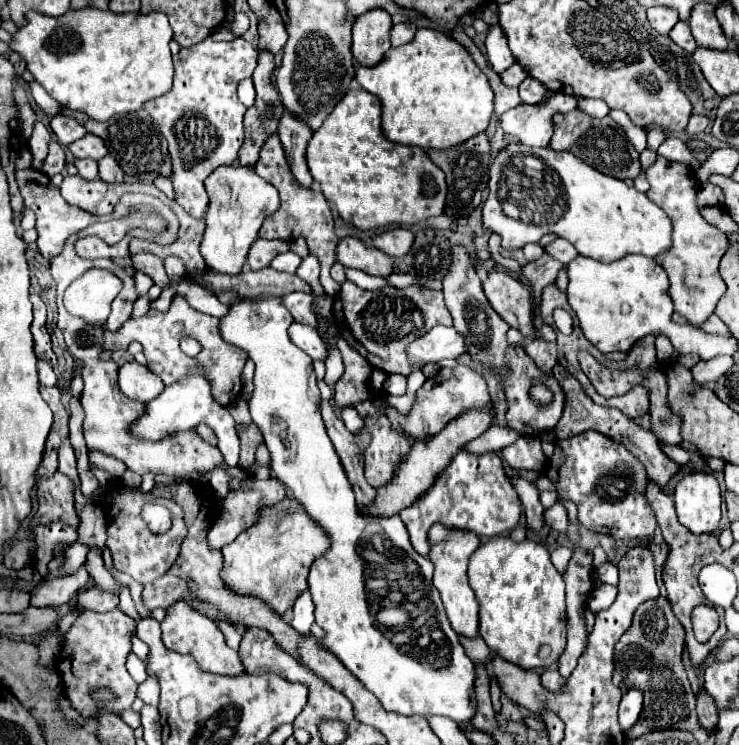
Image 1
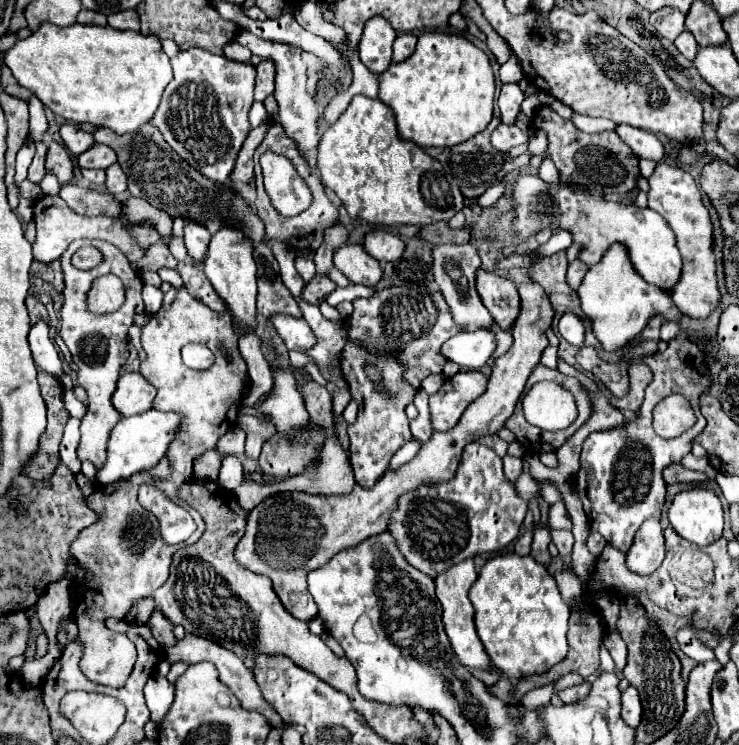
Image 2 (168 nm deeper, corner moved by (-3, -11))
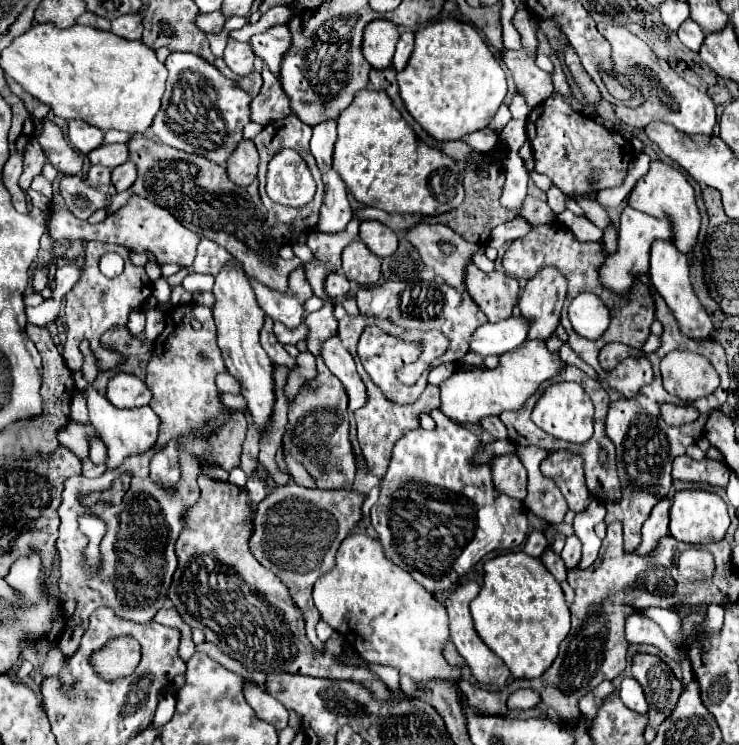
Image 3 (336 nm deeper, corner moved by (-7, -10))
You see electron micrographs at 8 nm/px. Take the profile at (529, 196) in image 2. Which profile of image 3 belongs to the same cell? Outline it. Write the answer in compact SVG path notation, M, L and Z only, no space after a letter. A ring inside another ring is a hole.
M656 241L652 245L652 257L650 257L650 279L654 283L654 287L658 289L658 293L664 297L670 313L674 315L678 329L684 337L702 343L702 341L712 341L716 335L716 327L710 319L710 315L706 313L706 309L702 307L702 303L698 301L690 277L688 277L688 259L684 253L680 253L672 243L664 243L664 241Z

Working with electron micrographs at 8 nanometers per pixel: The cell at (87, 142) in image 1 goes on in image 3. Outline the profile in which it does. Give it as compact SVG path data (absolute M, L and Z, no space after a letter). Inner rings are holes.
M112 143L112 145L100 145L98 149L94 149L90 155L90 163L92 165L104 165L104 167L118 167L120 163L128 161L128 145L124 143Z

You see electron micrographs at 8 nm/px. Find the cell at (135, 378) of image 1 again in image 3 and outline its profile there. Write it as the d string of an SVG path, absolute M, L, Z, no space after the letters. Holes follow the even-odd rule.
M116 373L106 385L106 397L116 407L132 409L150 403L150 389L136 375Z

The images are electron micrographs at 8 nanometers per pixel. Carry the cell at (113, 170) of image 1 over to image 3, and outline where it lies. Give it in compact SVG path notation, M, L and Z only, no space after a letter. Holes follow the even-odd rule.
M126 161L116 169L112 169L112 185L116 187L116 191L130 189L134 181L136 181L136 165L132 161Z

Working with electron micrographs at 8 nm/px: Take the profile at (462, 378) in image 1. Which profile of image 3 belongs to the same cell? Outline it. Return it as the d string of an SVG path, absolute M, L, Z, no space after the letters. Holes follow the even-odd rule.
M528 339L520 347L504 353L504 363L496 369L488 367L472 367L466 371L456 371L450 379L440 385L440 411L458 423L478 423L482 417L500 415L504 411L520 411L524 403L538 391L538 387L560 375L564 371L564 363L558 353L548 351L546 341Z

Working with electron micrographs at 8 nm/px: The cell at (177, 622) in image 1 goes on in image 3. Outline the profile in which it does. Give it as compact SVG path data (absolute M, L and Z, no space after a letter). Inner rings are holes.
M246 683L244 697L250 703L250 707L254 709L258 719L270 723L274 729L284 729L288 725L288 711L286 711L286 707L280 701L272 699L272 695L268 695L256 683Z

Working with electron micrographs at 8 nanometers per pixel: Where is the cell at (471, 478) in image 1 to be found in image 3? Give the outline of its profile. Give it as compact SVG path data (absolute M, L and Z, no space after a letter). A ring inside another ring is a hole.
M438 409L432 411L432 419L436 421L434 431L416 429L398 439L388 473L380 481L380 499L372 507L372 525L386 557L412 573L426 591L440 595L454 589L458 579L470 573L490 551L518 547L528 535L528 521L524 503L500 495L492 487L490 467L472 467L472 463L468 463L472 451L480 445L480 439L466 427L444 417Z

